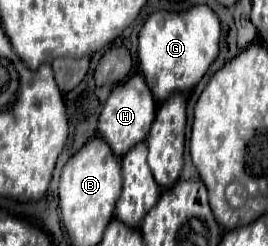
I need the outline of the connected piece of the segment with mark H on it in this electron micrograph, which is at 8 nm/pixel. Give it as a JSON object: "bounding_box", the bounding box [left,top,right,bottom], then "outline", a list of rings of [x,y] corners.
{"bounding_box":[99,74,155,156],"outline":[[[143,74],[131,76],[127,82],[117,84],[99,116],[99,134],[111,146],[115,156],[123,156],[131,146],[143,142],[149,134],[151,122],[155,118],[155,98],[151,90],[147,90],[147,82],[143,82]]]}

